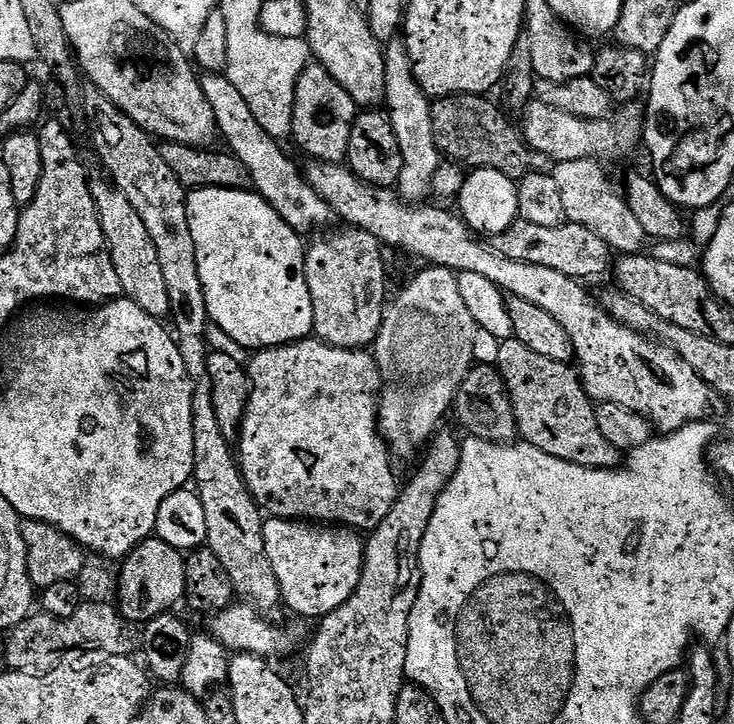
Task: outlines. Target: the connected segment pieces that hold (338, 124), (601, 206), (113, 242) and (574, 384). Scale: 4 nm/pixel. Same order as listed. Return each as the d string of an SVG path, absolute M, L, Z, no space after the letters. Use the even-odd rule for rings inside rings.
M312 62L309 63L308 69L298 78L298 86L294 90L294 118L292 119L293 141L304 147L305 157L314 160L324 160L327 164L344 164L348 158L348 147L350 146L350 130L354 126L358 109L356 103L332 77L322 65Z
M579 160L578 162L562 162L556 164L554 175L562 190L562 202L566 205L568 223L586 226L586 230L594 230L600 238L620 254L636 254L646 243L642 230L642 222L628 205L625 193L612 185L605 165L598 160Z
M108 182L93 183L92 197L96 200L104 241L108 244L108 253L118 270L124 296L133 300L138 306L142 306L146 314L157 318L167 317L172 307L170 294L166 291L166 277L162 272L162 261L158 258L158 249L155 248L145 223L138 216L138 210L134 210L126 194L122 194L119 188Z
M515 338L503 341L500 348L497 365L508 387L508 393L512 395L519 435L527 443L546 454L554 454L554 458L562 458L566 462L574 462L587 468L614 468L621 463L622 452L612 446L602 434L596 417L597 405L584 388L584 381L580 379L575 367L542 358L542 354L536 354L534 350L530 350L530 346Z

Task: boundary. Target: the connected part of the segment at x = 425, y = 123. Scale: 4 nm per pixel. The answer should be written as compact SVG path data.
M397 38L389 40L383 45L384 61L386 62L386 98L384 104L390 122L394 126L394 134L398 134L398 144L402 150L402 174L398 191L405 200L409 202L424 202L429 195L433 195L434 189L432 183L434 178L440 175L442 167L442 153L435 142L434 122L431 121L431 110L433 101L424 93L418 78L414 76L412 69L412 59L408 53L408 47L404 44L403 39Z

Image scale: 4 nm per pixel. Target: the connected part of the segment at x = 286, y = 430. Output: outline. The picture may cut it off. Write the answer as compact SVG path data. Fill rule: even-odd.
M309 338L296 340L292 344L280 344L276 348L259 349L247 361L246 367L250 391L248 393L248 410L244 415L244 423L238 432L238 441L240 440L238 459L240 470L244 473L244 481L247 482L257 504L272 518L301 522L327 522L332 526L351 528L364 534L371 533L372 529L379 526L382 520L390 514L402 491L402 484L396 481L396 472L392 469L393 453L390 451L390 445L382 435L378 423L382 399L382 381L380 367L376 365L375 355L363 348L339 348L338 346L330 346L325 340Z

